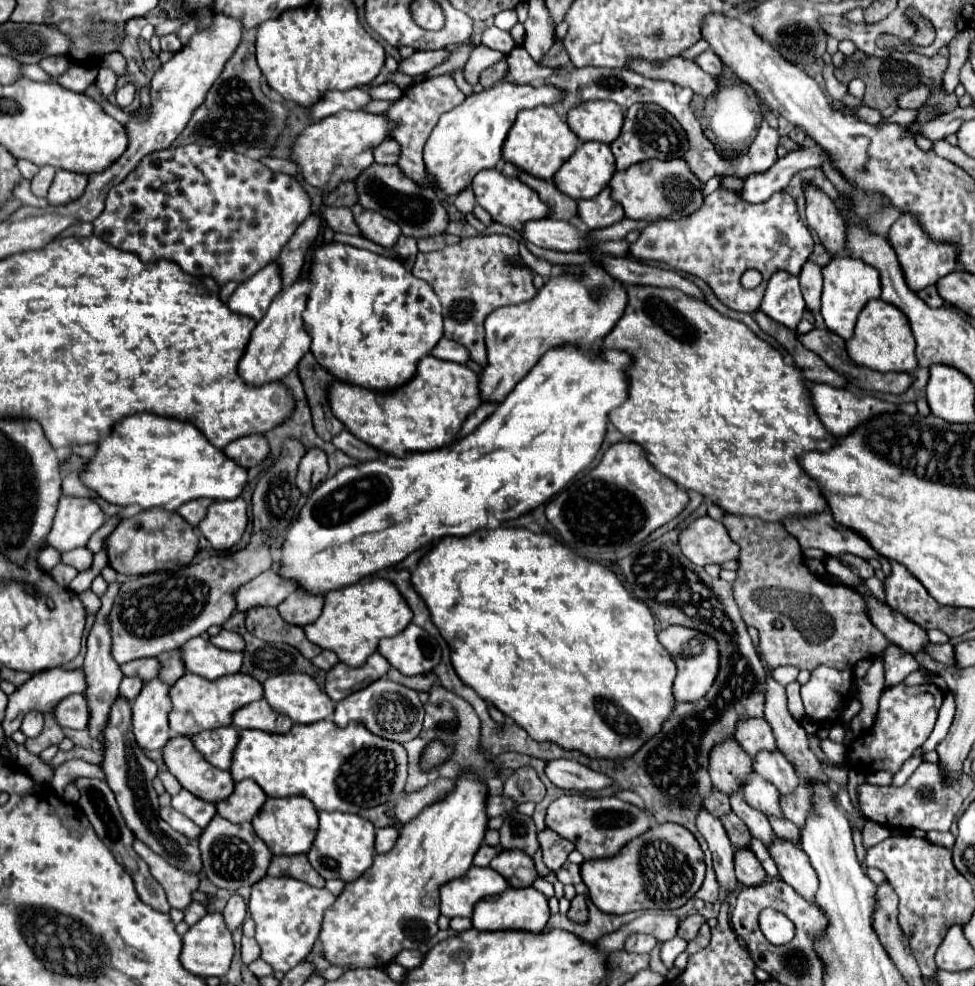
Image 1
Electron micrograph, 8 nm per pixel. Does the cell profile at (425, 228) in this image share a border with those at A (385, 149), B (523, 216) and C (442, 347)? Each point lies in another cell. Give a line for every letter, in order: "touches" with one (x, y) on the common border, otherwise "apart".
A: touches (384, 163)
B: apart
C: apart

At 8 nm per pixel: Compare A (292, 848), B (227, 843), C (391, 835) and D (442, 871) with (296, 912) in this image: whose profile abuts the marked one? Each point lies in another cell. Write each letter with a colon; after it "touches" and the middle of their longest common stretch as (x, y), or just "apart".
A: apart
B: touches (259, 880)
C: apart
D: touches (322, 921)

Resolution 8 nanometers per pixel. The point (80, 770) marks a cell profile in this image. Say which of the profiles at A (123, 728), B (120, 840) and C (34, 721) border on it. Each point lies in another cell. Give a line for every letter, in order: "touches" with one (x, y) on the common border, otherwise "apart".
A: touches (103, 771)
B: touches (88, 778)
C: apart

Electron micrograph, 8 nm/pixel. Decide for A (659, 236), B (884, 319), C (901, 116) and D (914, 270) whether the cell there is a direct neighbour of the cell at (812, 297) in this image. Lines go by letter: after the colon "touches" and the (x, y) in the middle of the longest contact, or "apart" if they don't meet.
A: touches (802, 267)
B: apart
C: apart
D: apart

